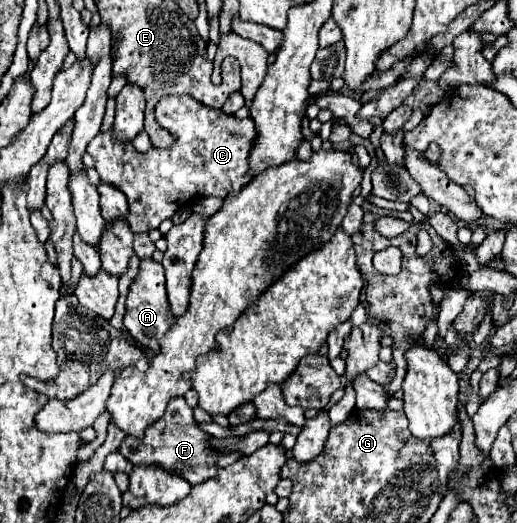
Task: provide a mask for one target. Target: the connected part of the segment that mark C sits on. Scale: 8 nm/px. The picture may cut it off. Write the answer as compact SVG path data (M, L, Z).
M161 97L161 101L155 107L155 117L157 121L169 129L175 137L177 143L169 149L149 149L147 153L139 153L131 145L119 145L113 141L111 131L109 133L99 133L95 141L87 145L87 153L93 155L95 167L103 179L103 183L119 187L119 191L125 193L127 203L129 203L129 215L127 223L133 233L147 233L151 229L157 229L161 221L169 219L175 215L179 207L183 207L187 201L195 197L221 197L225 199L229 193L241 191L249 181L249 149L251 149L251 139L255 139L255 125L251 117L247 119L235 119L233 115L225 115L219 109L209 109L195 101L193 97Z

